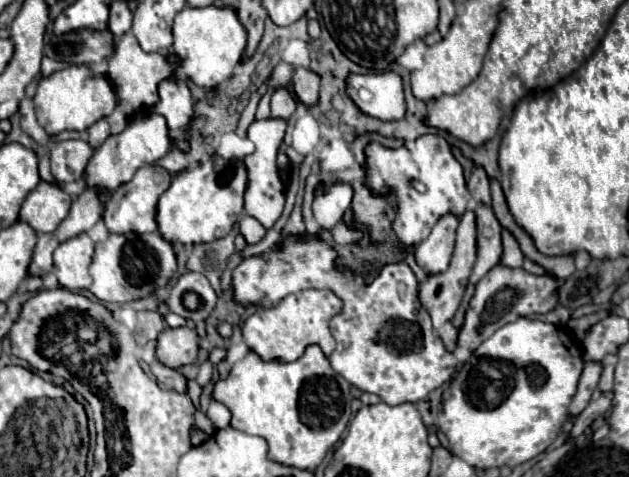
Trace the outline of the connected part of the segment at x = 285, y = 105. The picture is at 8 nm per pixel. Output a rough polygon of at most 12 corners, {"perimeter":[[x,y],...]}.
{"perimeter":[[277,87],[271,97],[271,115],[289,119],[297,101],[289,89]]}

